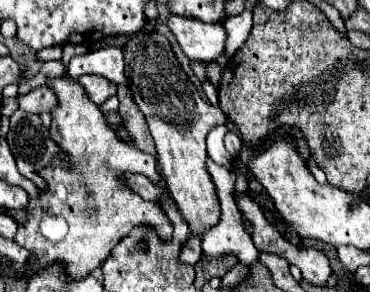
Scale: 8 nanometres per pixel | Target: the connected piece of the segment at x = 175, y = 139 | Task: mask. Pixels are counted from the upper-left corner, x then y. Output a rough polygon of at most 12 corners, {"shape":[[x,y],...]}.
{"shape":[[161,33],[125,45],[129,89],[189,229],[219,221],[205,107]]}

